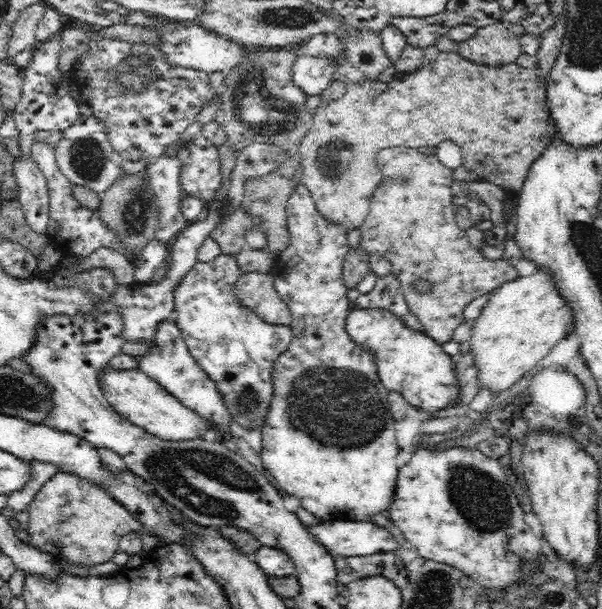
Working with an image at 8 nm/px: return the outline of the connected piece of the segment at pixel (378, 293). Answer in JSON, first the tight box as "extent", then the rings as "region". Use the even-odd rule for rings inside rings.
{"extent":[355,273,410,320],"region":[[[392,273],[378,277],[375,287],[366,294],[360,293],[355,301],[363,309],[388,309],[402,320],[404,315],[410,312],[401,282]]]}

